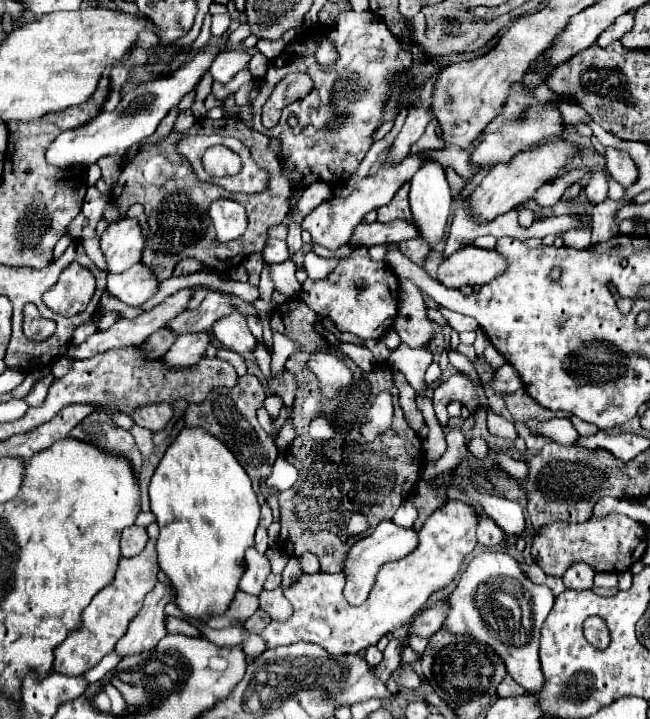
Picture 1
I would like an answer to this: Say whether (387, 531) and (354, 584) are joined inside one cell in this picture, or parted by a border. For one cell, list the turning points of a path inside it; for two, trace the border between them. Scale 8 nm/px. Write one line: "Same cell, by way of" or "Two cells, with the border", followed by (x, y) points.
Same cell, by way of (377, 551)

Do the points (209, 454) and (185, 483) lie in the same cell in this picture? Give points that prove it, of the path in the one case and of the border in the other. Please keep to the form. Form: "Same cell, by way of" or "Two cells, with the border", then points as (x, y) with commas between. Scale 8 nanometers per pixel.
Same cell, by way of (200, 480)

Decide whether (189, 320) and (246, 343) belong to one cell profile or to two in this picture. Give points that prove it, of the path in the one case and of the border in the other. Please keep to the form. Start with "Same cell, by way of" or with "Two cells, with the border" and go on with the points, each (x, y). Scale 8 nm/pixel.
Two cells, with the border (210, 331), (215, 323), (220, 322), (221, 319), (228, 318), (229, 315), (232, 315), (236, 312)

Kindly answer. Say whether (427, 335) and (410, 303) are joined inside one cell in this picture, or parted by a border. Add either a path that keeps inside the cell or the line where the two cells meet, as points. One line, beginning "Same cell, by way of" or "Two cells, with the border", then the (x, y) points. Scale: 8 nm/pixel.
Same cell, by way of (417, 320)

